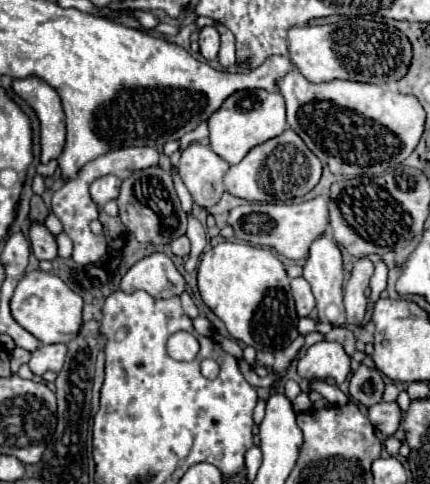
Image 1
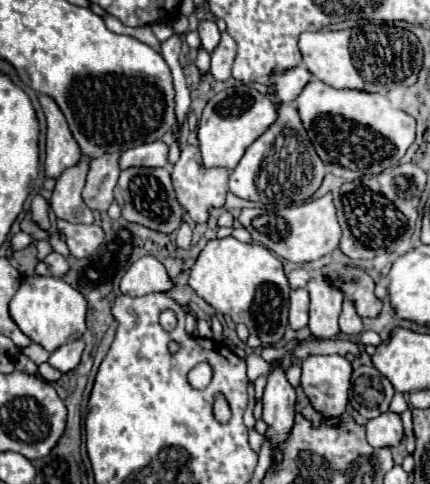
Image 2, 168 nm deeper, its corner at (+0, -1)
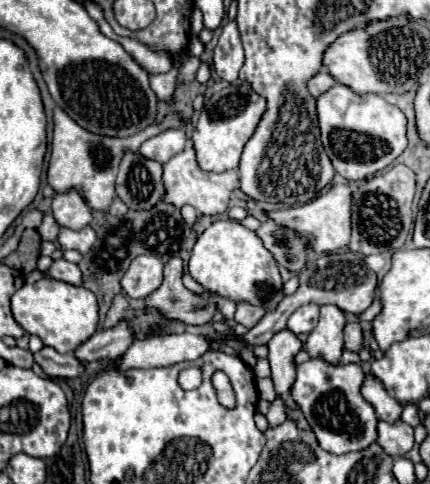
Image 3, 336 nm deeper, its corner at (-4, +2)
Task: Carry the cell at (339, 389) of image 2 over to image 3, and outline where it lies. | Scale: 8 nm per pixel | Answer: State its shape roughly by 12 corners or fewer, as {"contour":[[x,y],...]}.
{"contour":[[358,364],[296,366],[290,394],[326,452],[376,442]]}

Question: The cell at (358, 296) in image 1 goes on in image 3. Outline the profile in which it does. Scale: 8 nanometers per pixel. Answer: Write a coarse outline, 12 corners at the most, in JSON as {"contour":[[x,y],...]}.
{"contour":[[358,322],[344,328],[344,346],[350,352],[362,350],[362,330]]}

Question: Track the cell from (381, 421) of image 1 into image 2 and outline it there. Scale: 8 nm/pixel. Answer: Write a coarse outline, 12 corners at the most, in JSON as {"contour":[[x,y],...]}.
{"contour":[[394,411],[370,419],[366,437],[372,447],[398,445],[404,435]]}

